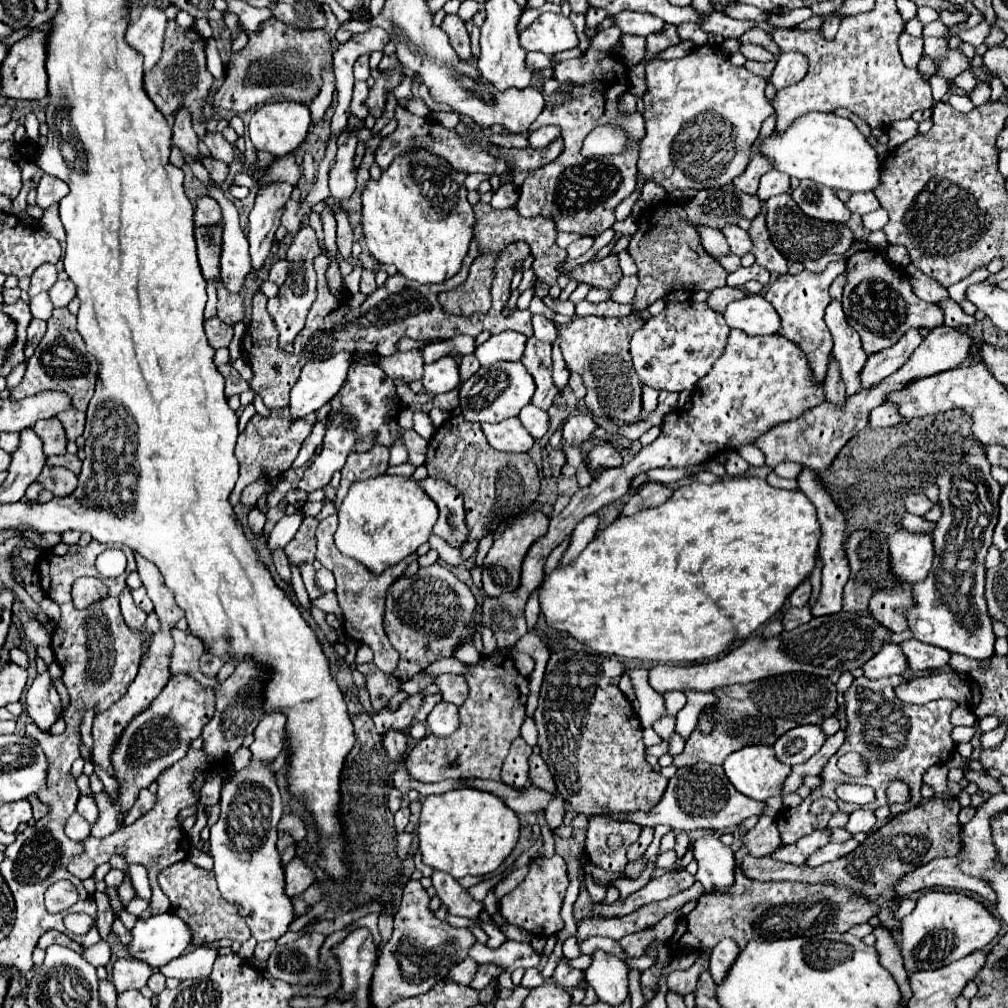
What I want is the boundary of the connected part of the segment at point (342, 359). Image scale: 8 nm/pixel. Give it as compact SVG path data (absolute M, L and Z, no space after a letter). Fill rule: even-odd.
M338 353L326 361L308 361L290 391L290 421L302 419L328 403L346 381L352 355Z

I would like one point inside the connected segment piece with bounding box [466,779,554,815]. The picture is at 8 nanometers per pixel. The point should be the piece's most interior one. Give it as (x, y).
(531, 799)

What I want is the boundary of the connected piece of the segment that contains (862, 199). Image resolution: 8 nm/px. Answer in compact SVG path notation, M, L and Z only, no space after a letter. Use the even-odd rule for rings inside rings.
M864 191L864 193L852 193L850 199L846 201L846 207L848 207L852 213L864 215L864 213L870 213L870 211L880 209L880 203L878 203L878 199L876 199L874 193Z

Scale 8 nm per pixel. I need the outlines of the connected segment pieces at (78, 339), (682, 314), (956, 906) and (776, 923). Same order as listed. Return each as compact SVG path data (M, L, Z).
M54 309L48 319L48 331L42 337L36 353L26 363L26 375L18 387L10 391L14 399L30 397L40 391L62 391L72 399L72 407L86 411L90 397L94 395L94 385L98 377L98 365L94 357L86 351L82 335L76 329L76 317L68 309Z
M686 301L668 305L660 315L646 321L630 341L634 369L640 381L658 391L692 391L696 383L712 369L714 361L726 347L730 329L724 325L722 315L710 311L706 303Z
M928 891L918 897L916 907L910 915L902 919L902 939L900 939L900 953L904 957L904 969L912 971L926 971L926 969L940 969L956 959L962 959L974 951L984 949L1000 931L1000 921L978 901L952 891Z
M740 871L736 873L736 881L728 891L700 897L696 909L676 925L670 943L680 947L696 947L710 953L718 941L730 937L738 943L740 949L744 949L748 941L776 941L796 935L814 935L826 929L846 933L858 923L868 923L868 919L878 911L880 907L876 903L850 887L790 881L760 883L746 879Z

